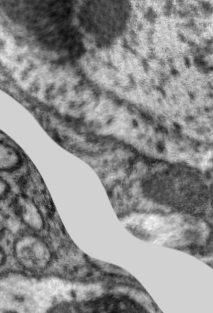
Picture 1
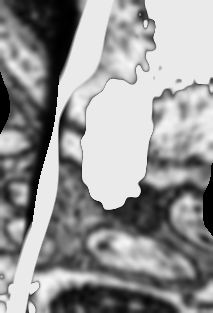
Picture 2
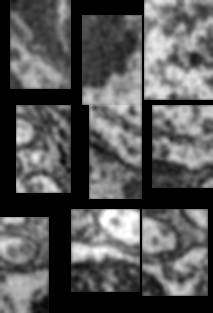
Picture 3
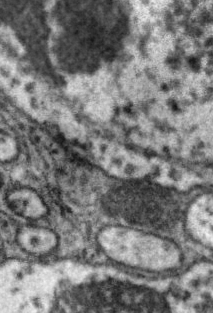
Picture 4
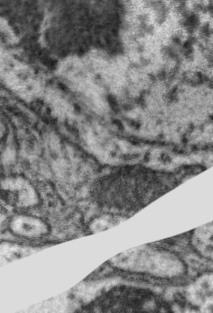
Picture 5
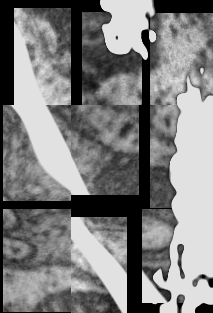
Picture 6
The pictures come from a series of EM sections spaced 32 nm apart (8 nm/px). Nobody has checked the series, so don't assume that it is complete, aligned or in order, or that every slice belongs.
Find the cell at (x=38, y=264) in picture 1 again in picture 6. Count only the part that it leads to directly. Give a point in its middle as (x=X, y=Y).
(x=15, y=250)

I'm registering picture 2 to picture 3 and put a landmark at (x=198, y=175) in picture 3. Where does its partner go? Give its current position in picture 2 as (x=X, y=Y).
(x=163, y=194)

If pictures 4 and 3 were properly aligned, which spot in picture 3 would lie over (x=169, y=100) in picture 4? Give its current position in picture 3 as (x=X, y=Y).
(x=170, y=95)

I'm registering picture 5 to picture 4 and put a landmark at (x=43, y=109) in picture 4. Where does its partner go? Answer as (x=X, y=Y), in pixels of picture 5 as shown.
(x=33, y=90)

